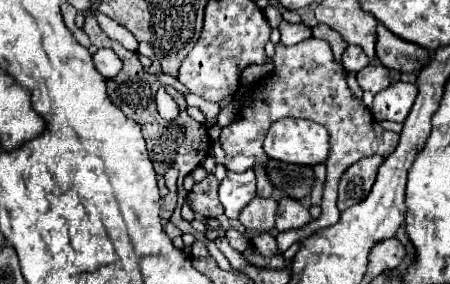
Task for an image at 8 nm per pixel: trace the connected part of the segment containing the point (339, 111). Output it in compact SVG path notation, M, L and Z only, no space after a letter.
M306 38L294 46L276 44L274 70L254 86L252 104L238 112L236 122L220 130L220 144L226 152L226 168L232 172L242 172L242 170L252 168L256 162L264 164L266 160L266 154L262 150L264 136L272 122L286 118L286 116L306 118L306 120L322 124L330 134L330 154L326 160L327 173L324 198L322 198L322 216L304 228L280 232L276 236L280 254L288 250L288 246L292 246L294 242L308 238L322 228L334 226L340 220L341 215L337 208L337 197L342 172L350 164L370 154L380 154L386 158L396 148L398 138L400 138L396 132L382 130L374 122L370 112L364 108L364 104L354 98L354 94L350 92L346 84L346 70L334 60L330 44L318 38Z

